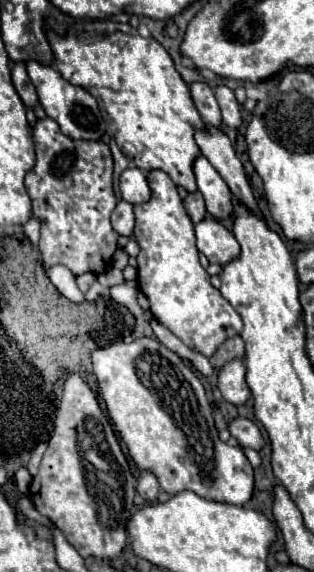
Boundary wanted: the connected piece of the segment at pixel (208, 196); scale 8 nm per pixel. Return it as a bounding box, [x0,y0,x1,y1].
[193,155,233,219]

